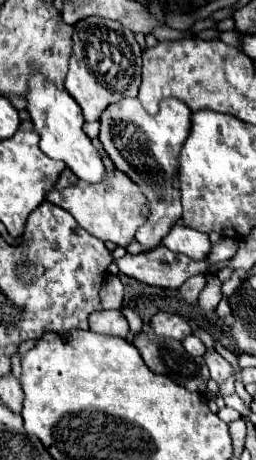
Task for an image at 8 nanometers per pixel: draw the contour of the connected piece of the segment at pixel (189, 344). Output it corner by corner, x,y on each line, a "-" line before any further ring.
188,335
188,337
182,341
182,345
184,345
184,349
186,349
192,357
202,357
204,351
206,351
204,343
202,343
198,337
194,337
194,335

